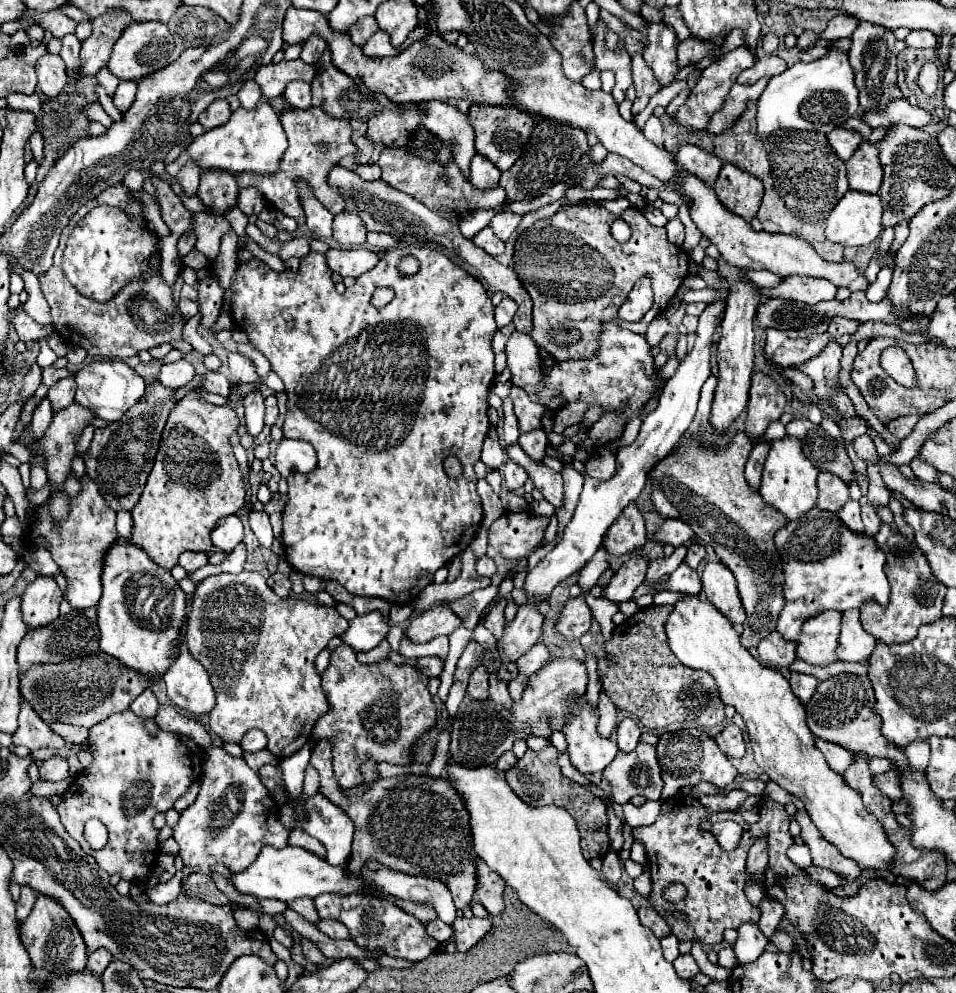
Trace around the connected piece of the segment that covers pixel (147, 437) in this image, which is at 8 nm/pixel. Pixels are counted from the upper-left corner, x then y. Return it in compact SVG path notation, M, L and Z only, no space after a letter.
M157 379L147 383L145 395L115 423L109 423L103 429L95 429L89 451L83 455L87 475L97 483L99 493L107 501L113 511L131 511L139 501L143 485L147 483L149 471L153 467L153 459L157 455L157 447L161 441L161 431L165 421L175 407L175 391L163 387Z

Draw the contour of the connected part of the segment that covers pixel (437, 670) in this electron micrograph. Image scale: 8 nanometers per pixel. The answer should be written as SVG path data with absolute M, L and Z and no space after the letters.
M423 657L417 661L417 669L427 677L439 677L443 671L443 661L439 657Z

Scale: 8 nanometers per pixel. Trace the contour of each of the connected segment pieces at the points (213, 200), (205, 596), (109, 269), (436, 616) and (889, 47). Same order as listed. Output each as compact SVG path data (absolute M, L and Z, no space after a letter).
M203 169L197 197L213 209L215 215L225 215L237 203L239 185L233 173L223 169Z
M241 571L237 575L233 573L219 573L219 575L211 575L211 577L205 577L203 581L197 583L197 591L193 593L193 599L191 599L191 615L187 619L187 625L185 625L185 645L189 649L189 653L205 667L205 671L209 673L209 679L211 679L211 685L215 689L215 695L217 695L217 705L215 709L209 713L211 721L211 731L223 741L223 743L239 743L243 739L243 735L249 731L249 729L259 729L267 735L267 749L271 755L275 755L277 759L285 759L285 757L291 757L295 751L299 751L311 737L313 733L313 725L315 721L327 711L327 699L323 695L323 689L321 689L321 677L317 675L315 671L315 659L317 655L327 647L327 643L341 635L343 629L347 629L347 619L343 619L339 613L335 613L333 607L325 607L325 605L319 605L315 601L307 601L307 599L297 599L297 597L277 597L271 587L265 583L265 577L261 573L255 573L255 571Z
M97 205L91 209L71 231L65 253L63 253L63 273L65 277L81 291L81 295L93 301L111 301L125 285L133 281L141 281L141 273L149 273L149 257L157 251L157 235L145 227L143 221L129 217L125 211L109 205Z
M447 605L431 607L429 611L411 619L407 637L415 643L427 643L437 635L451 635L461 625L461 619Z
M861 21L857 29L851 35L851 65L855 69L855 83L859 85L859 105L861 111L871 111L877 109L881 111L889 101L901 99L903 93L897 85L897 53L905 47L905 41L897 39L895 33L887 27L881 25L871 25L867 21Z

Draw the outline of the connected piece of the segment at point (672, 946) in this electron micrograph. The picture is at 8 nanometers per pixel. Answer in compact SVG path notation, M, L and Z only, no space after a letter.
M667 935L661 939L661 947L663 947L663 955L667 961L675 961L677 955L679 955L679 949L677 949L679 941L675 935Z

